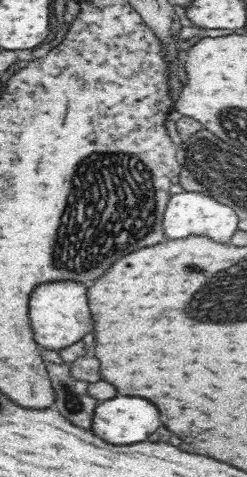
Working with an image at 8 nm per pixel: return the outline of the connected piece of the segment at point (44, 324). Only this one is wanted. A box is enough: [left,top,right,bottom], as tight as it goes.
[28,281,93,349]

